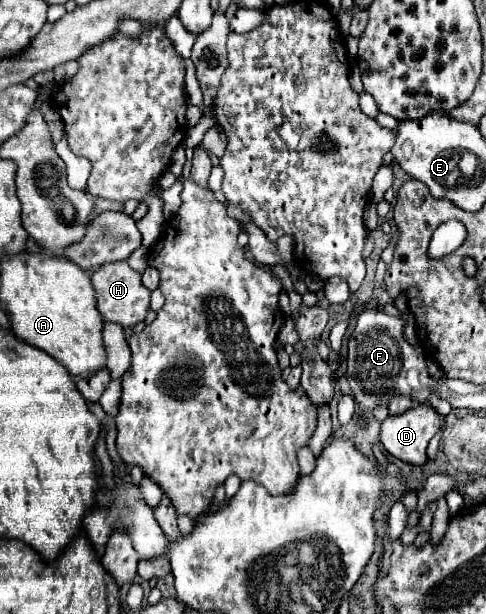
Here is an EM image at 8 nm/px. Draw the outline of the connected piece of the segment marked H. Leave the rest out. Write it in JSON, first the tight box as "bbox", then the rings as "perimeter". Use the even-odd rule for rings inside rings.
{"bbox":[92,262,150,328],"perimeter":[[[112,262],[96,268],[92,272],[92,286],[96,290],[98,310],[108,322],[116,322],[122,328],[132,328],[136,322],[142,322],[146,318],[146,312],[150,308],[150,292],[142,286],[140,274],[134,272],[128,262]]]}

